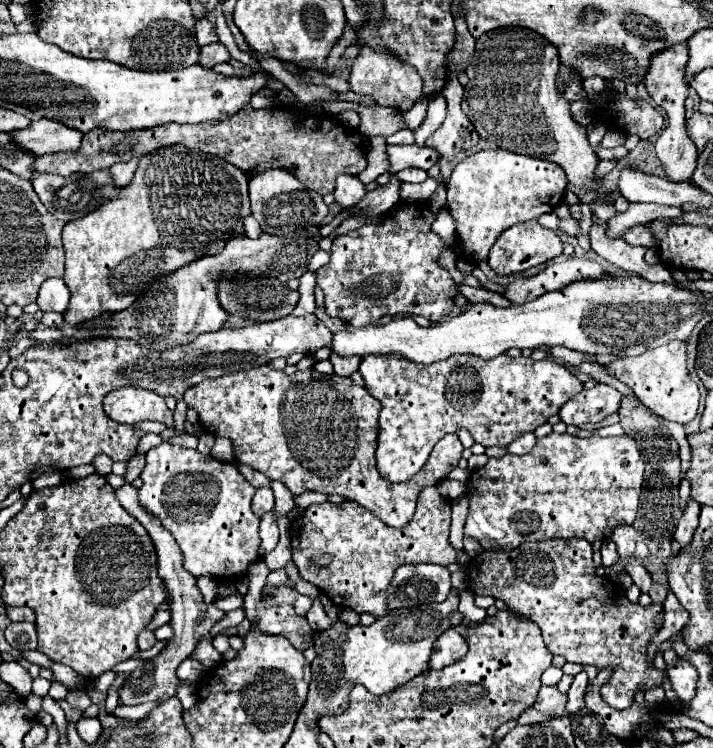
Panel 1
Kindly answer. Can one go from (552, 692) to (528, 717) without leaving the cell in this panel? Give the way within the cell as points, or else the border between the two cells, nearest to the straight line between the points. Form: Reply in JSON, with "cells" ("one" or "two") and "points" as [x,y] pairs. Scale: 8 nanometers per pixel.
{"cells":"two","points":[[533,707],[540,712],[552,712],[555,716]]}

